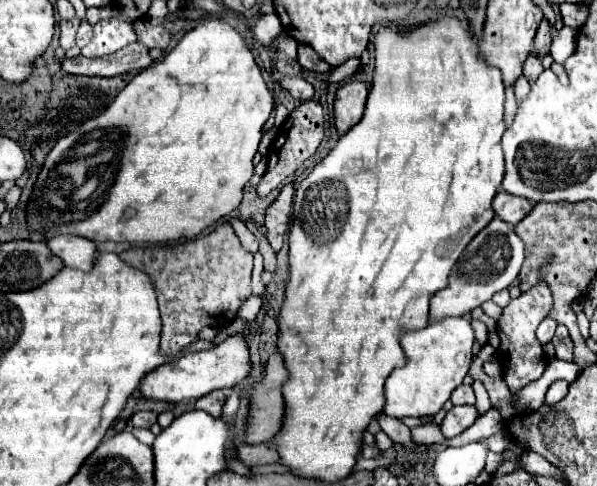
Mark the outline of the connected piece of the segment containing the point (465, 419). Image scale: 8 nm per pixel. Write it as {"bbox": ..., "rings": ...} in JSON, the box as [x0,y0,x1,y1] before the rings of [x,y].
{"bbox":[441,405,477,439],"rings":[[[473,405],[453,407],[451,411],[447,411],[447,415],[441,423],[441,433],[445,439],[451,439],[451,437],[463,433],[469,425],[473,425],[475,419],[477,419],[477,411]]]}

